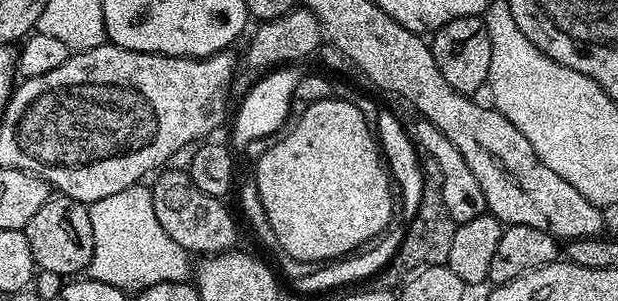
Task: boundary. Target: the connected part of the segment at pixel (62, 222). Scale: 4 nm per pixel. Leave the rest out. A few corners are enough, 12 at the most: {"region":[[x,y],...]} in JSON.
{"region":[[60,193],[27,221],[40,270],[88,272],[86,204]]}

